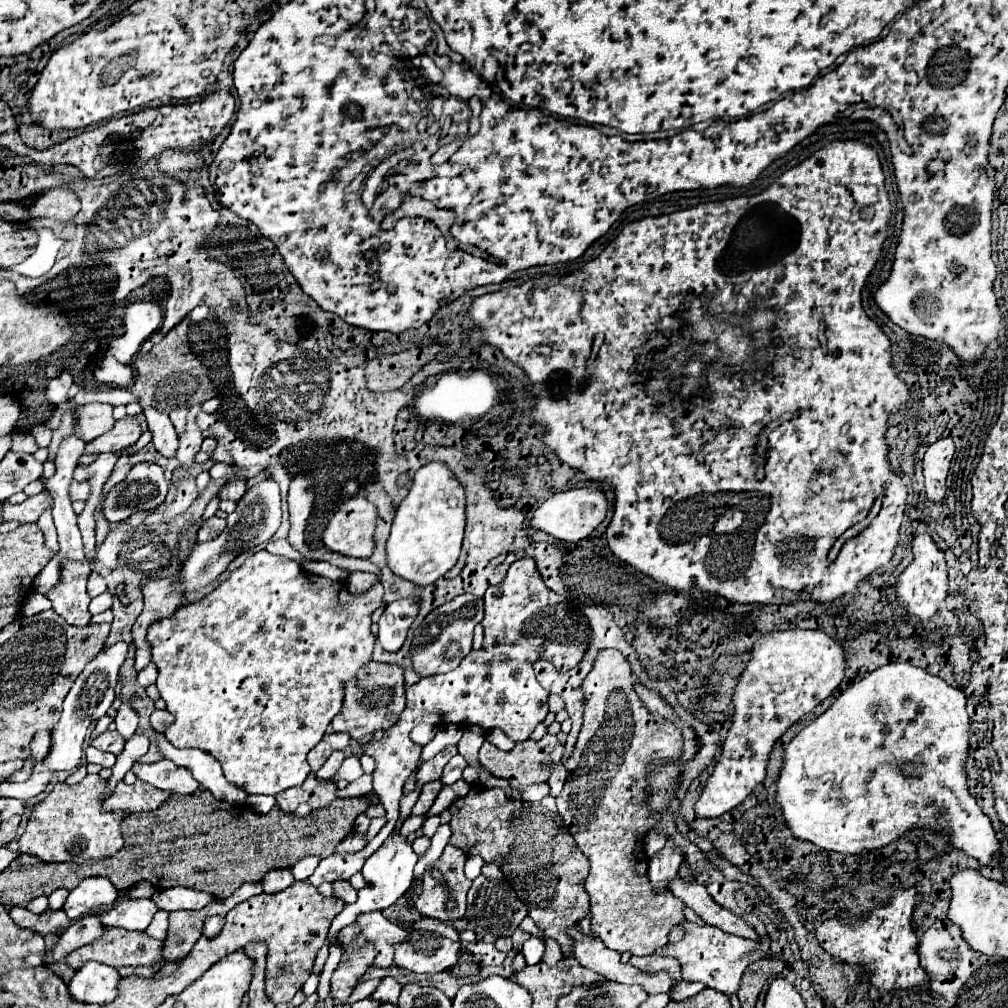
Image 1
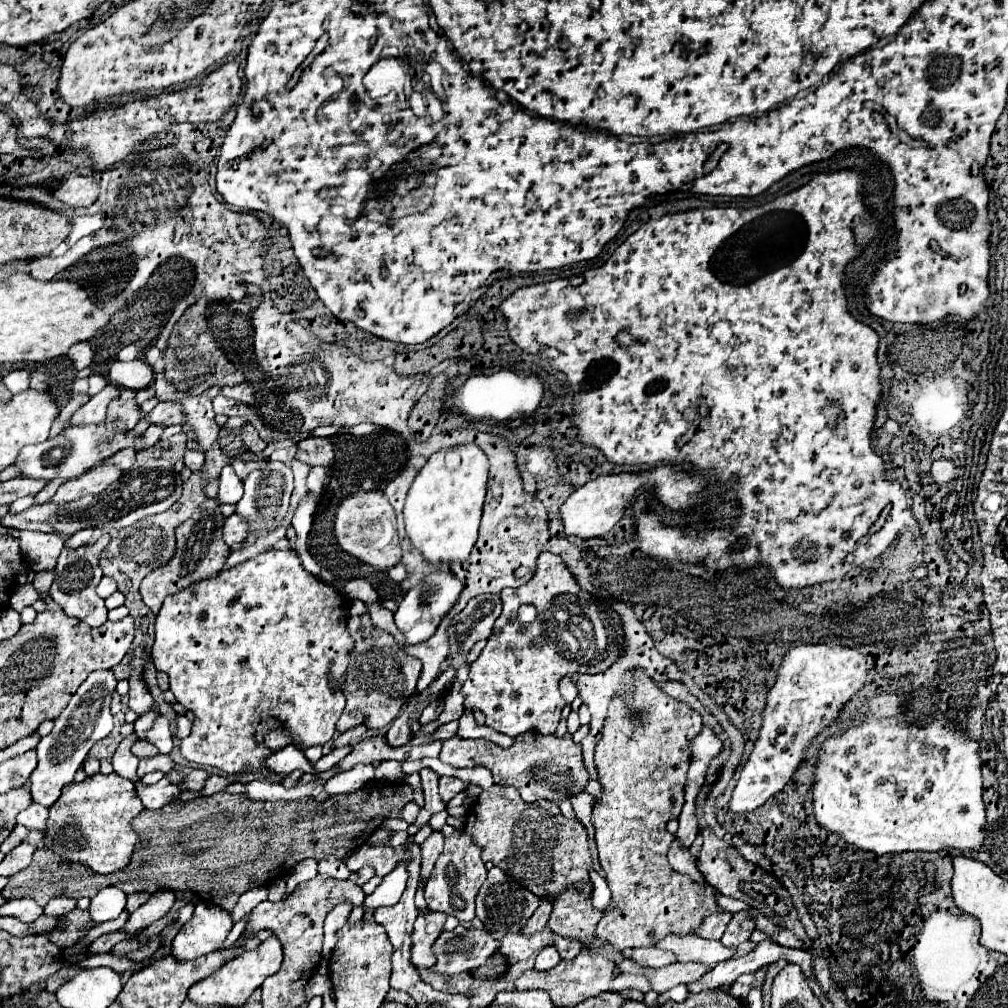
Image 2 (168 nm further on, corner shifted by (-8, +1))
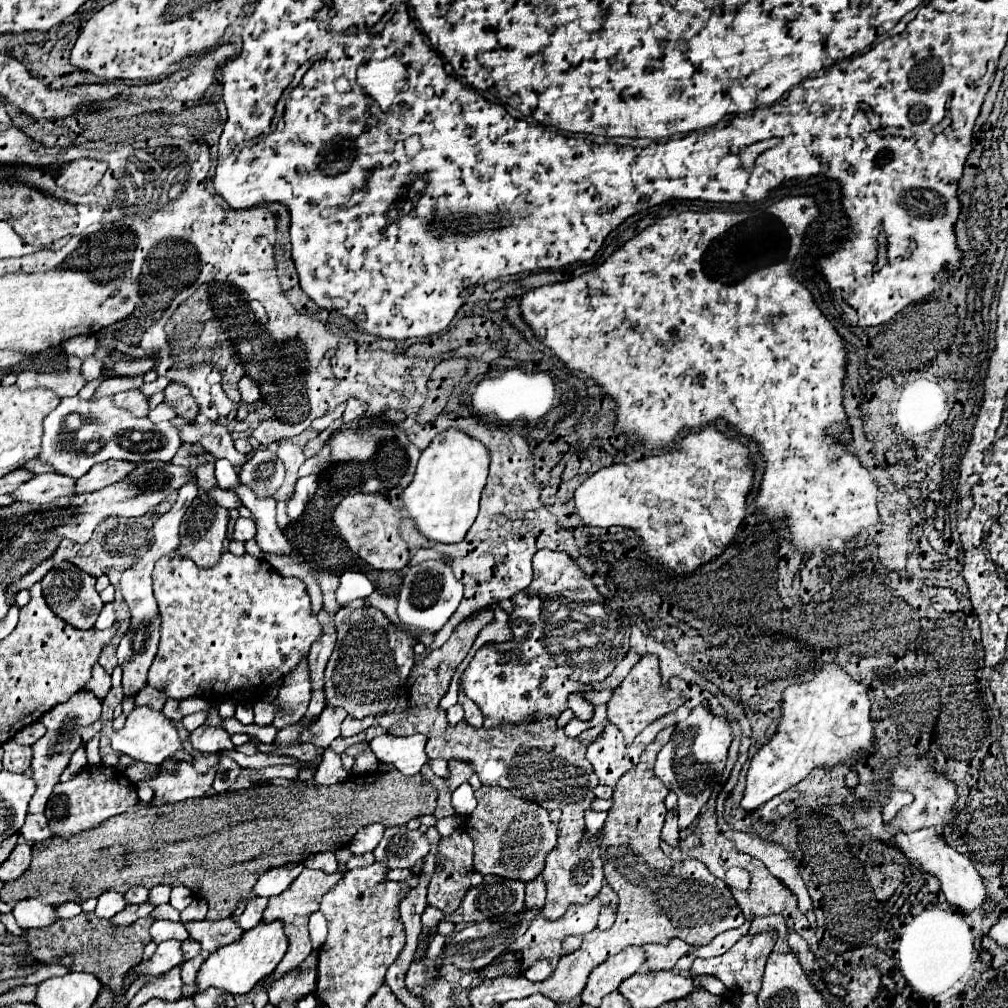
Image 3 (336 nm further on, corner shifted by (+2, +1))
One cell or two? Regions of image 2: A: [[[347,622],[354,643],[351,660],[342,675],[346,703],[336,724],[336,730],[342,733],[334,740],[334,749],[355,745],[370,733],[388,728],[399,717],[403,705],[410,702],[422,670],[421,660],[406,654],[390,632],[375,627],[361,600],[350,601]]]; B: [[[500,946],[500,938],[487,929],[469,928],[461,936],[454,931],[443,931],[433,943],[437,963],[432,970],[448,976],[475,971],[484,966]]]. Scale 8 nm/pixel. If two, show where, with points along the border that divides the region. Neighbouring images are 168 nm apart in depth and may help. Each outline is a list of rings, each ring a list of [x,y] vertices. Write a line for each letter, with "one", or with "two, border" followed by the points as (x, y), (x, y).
A: two, border (342, 733), (350, 727), (361, 723), (367, 727), (369, 733)
B: one

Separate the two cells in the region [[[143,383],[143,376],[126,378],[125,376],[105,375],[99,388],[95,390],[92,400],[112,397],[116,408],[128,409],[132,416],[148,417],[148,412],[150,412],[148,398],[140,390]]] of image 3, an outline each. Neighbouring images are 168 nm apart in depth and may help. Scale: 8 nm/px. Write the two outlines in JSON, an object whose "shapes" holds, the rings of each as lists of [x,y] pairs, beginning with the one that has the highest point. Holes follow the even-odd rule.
{"shapes":[[[[105,375],[99,388],[95,390],[92,400],[99,400],[103,397],[113,397],[118,392],[124,392],[131,389],[140,389],[143,386],[143,376],[135,376],[135,378],[126,378],[125,376],[107,376]]],[[[140,389],[118,392],[118,394],[114,394],[112,401],[116,408],[128,409],[132,416],[148,417],[148,412],[150,412],[148,398],[141,393]]]]}

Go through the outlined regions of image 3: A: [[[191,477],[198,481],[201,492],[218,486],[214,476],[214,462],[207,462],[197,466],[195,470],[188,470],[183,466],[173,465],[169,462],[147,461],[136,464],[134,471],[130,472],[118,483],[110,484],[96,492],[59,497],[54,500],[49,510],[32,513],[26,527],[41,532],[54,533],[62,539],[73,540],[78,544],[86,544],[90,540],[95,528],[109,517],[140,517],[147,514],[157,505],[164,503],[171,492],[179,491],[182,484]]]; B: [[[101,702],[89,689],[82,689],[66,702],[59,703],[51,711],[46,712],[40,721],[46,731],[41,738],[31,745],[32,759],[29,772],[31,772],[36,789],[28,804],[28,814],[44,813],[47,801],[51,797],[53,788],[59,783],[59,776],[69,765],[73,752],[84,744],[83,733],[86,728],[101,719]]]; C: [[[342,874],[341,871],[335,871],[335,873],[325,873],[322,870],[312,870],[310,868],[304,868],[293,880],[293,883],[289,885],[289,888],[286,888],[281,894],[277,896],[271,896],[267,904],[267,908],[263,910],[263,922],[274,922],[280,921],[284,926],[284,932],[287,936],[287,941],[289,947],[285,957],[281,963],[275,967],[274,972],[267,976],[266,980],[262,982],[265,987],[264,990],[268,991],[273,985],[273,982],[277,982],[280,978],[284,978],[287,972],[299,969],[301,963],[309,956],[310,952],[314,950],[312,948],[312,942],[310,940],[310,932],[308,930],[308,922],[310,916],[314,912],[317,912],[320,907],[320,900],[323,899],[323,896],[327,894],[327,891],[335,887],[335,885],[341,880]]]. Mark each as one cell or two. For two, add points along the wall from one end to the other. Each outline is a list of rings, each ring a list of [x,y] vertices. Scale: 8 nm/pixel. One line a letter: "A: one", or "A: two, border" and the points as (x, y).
A: one
B: one
C: one

